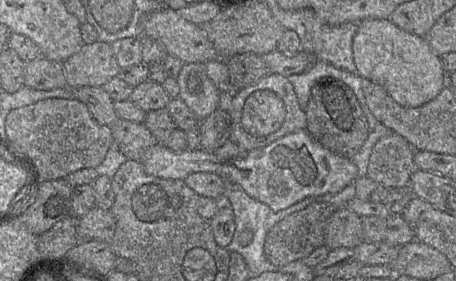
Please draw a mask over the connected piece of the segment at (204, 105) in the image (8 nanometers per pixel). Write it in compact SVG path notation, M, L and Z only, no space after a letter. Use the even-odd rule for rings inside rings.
M185 63L178 76L178 97L200 121L219 107L220 91L206 74L204 64Z

